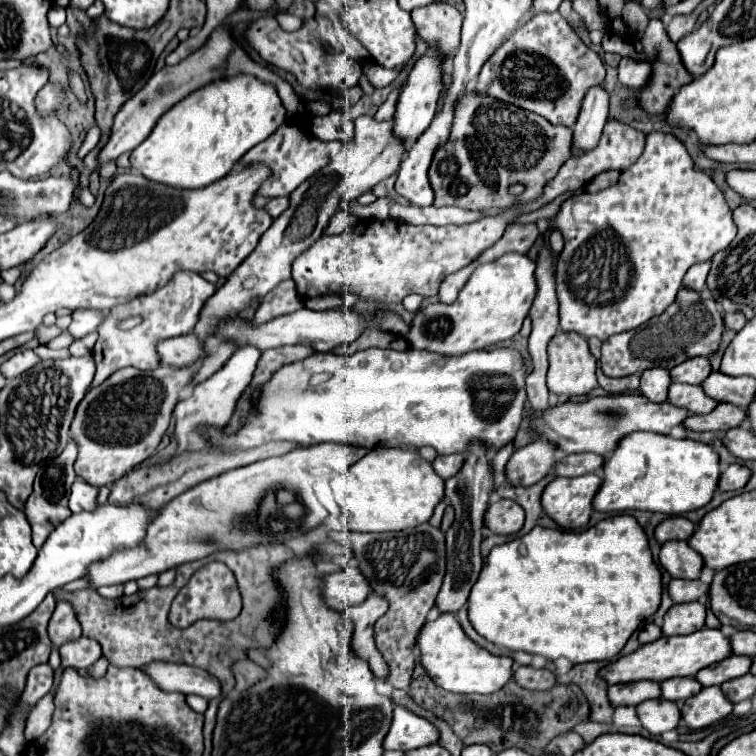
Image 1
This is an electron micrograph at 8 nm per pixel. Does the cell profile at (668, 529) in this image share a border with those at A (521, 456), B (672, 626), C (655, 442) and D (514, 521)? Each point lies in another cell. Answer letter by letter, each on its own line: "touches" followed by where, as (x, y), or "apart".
A: apart
B: apart
C: touches (675, 515)
D: apart

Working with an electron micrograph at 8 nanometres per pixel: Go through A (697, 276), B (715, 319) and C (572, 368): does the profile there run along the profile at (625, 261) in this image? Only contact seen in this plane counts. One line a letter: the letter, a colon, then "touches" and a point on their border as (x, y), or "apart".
A: touches (689, 268)
B: touches (646, 320)
C: touches (574, 331)

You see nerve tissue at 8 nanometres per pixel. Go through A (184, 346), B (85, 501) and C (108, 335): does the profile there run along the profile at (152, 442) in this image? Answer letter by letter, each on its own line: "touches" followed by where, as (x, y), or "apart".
A: touches (178, 367)
B: touches (87, 482)
C: touches (125, 367)

